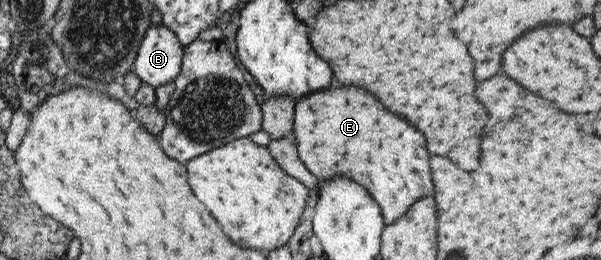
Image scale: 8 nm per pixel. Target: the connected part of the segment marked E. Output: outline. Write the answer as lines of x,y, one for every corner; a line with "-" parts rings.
331,88
331,90
321,90
317,94
301,96
293,106
291,138
295,142
299,160
316,179
319,178
320,181
343,176
353,180
371,194
371,198
380,208
384,226
403,216
415,200
433,193
425,140
421,132
405,124
401,118
391,116
391,112
385,112
381,104
373,100
373,96
361,92
359,88

